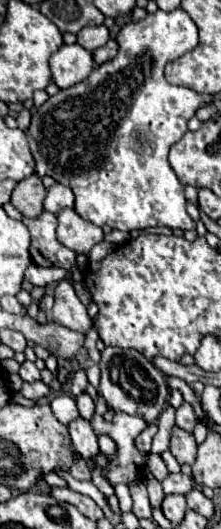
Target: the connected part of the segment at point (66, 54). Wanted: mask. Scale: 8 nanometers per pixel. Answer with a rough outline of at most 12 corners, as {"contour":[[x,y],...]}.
{"contour":[[63,45],[49,59],[53,83],[67,89],[95,63],[87,49]]}

